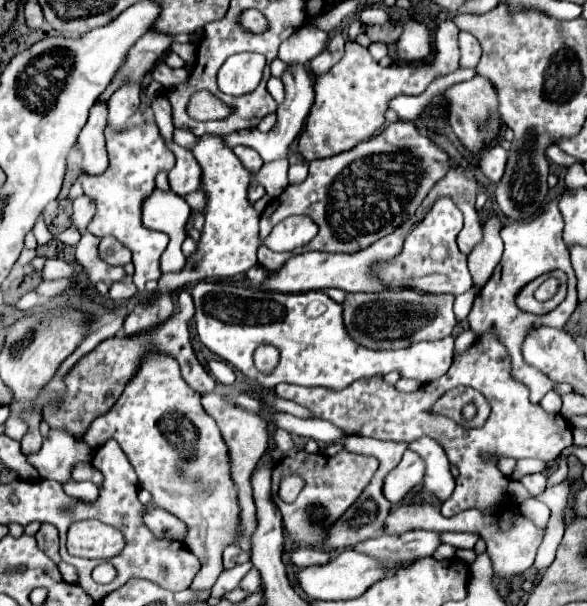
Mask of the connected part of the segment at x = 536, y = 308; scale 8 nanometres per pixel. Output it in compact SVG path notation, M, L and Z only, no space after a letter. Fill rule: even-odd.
M554 270L554 272L550 272L550 274L538 276L538 278L532 280L528 286L524 286L522 292L518 294L516 302L518 302L518 306L520 306L522 310L530 310L532 314L546 314L546 312L554 310L554 308L564 300L564 296L566 296L566 274L564 274L562 270ZM550 276L552 276L552 278L558 278L558 282L560 282L558 292L556 292L550 300L546 300L546 302L538 302L538 300L534 298L534 292L536 292L536 288L538 288L544 280L548 280Z

